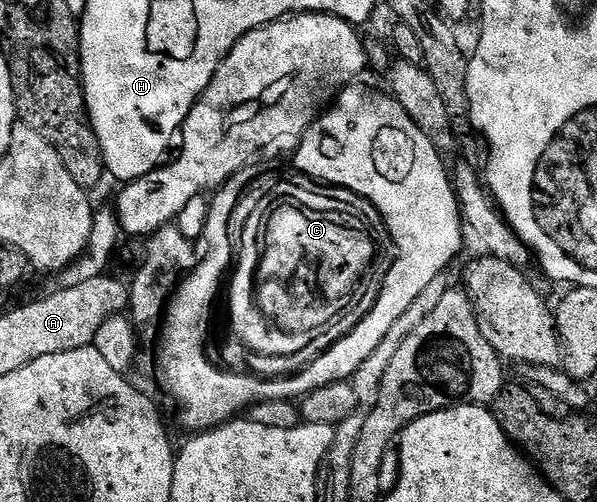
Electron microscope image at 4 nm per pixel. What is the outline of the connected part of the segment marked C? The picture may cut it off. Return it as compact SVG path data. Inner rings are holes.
M359 86L344 87L330 106L303 132L303 144L295 147L293 154L299 159L299 167L307 170L307 175L275 175L275 171L268 171L261 177L249 178L251 180L240 191L240 180L233 178L218 188L210 200L207 224L201 238L201 258L174 292L169 303L171 316L162 320L163 336L159 339L159 375L163 378L164 389L175 398L179 406L179 419L188 427L188 432L208 431L211 427L229 423L240 413L246 412L252 403L270 399L295 401L318 387L350 380L365 357L369 357L369 353L373 353L373 349L385 341L385 333L389 333L393 321L397 321L397 317L401 317L401 313L413 305L421 289L425 289L429 281L444 274L448 270L447 266L454 261L455 254L464 250L463 219L448 164L443 164L444 156L390 94L382 95L371 87ZM266 279L268 315L259 308L259 299L255 296L255 286ZM211 331L219 335L219 339L211 339Z

